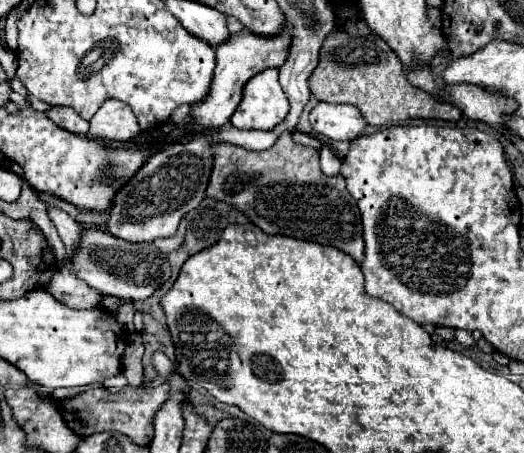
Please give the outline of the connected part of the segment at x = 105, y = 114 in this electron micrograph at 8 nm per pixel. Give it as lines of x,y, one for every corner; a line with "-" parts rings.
107,100
91,118
91,138
109,142
129,142
141,134
139,122
127,104
121,100

